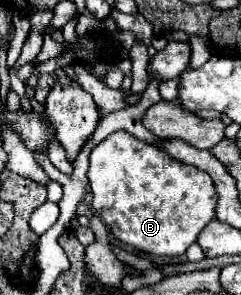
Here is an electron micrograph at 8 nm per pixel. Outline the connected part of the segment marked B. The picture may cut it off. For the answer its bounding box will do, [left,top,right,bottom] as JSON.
[88,131,218,257]

